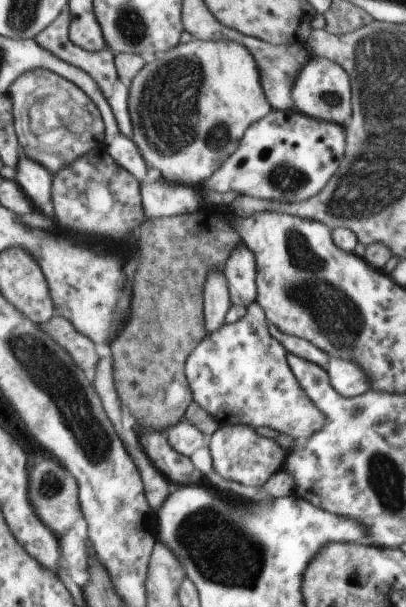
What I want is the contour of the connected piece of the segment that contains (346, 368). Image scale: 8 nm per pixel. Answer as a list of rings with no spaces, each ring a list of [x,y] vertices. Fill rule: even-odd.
[[[326,354],[328,363],[326,363],[326,372],[329,375],[330,386],[341,394],[342,397],[357,397],[369,390],[370,379],[356,365],[356,361],[346,361],[340,357],[332,357]]]

